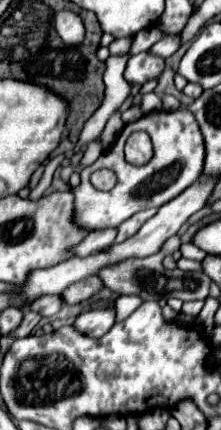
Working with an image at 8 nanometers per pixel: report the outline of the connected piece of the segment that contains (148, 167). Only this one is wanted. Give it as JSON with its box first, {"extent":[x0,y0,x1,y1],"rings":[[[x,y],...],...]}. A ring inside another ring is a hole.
{"extent":[72,109,204,231],"rings":[[[184,109],[154,111],[150,115],[144,115],[138,121],[126,125],[120,131],[120,135],[116,137],[116,141],[110,145],[110,149],[98,157],[98,161],[94,161],[90,167],[82,169],[80,185],[72,189],[72,193],[76,195],[72,221],[74,221],[74,225],[80,225],[80,229],[84,229],[84,231],[118,227],[122,221],[130,219],[134,213],[148,209],[148,207],[162,207],[164,203],[178,197],[184,189],[188,189],[200,177],[202,165],[204,165],[204,139],[198,129],[198,123],[190,111],[184,111]],[[140,129],[152,137],[154,155],[144,165],[132,165],[124,157],[124,143],[130,133],[140,131]],[[104,167],[120,173],[116,187],[108,193],[98,191],[90,183],[90,175],[96,169],[104,169]]]}

